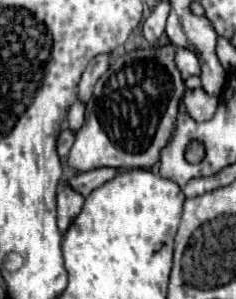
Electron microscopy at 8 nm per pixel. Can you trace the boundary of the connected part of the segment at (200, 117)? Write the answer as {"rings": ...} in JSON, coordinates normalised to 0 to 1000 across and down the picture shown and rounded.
{"rings":[[[792,298],[775,324],[775,351],[826,405],[877,405],[911,385],[928,331],[860,298]]]}

